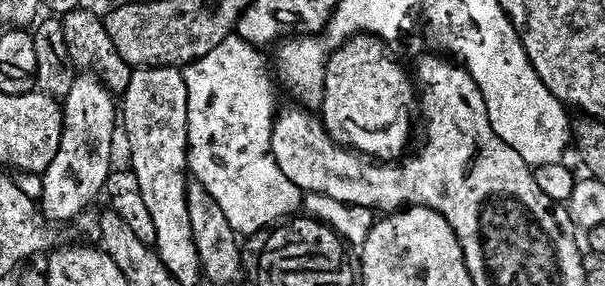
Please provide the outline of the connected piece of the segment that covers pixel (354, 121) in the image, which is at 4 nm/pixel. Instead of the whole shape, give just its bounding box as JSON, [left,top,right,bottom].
[319,32,419,162]

